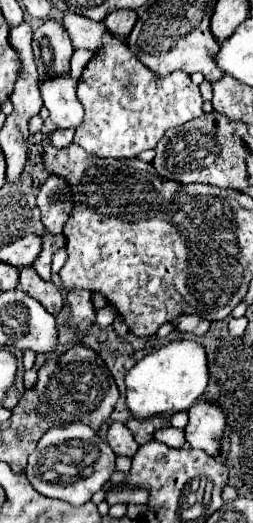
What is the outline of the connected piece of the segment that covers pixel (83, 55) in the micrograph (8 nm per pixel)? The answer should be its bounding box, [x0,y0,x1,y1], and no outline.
[70,50,94,78]

